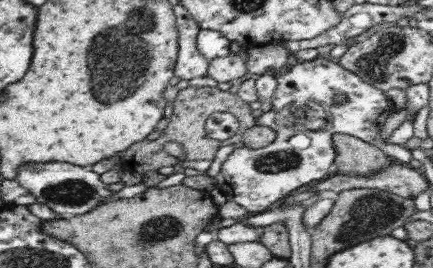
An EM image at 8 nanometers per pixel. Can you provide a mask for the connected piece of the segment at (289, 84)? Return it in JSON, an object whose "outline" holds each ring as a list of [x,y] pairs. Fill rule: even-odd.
{"outline":[[[317,57],[310,61],[299,61],[276,80],[277,87],[270,98],[271,109],[262,112],[254,119],[254,125],[266,126],[274,130],[274,141],[260,149],[250,149],[246,146],[234,149],[215,176],[217,187],[225,192],[229,199],[234,199],[251,214],[266,212],[298,188],[303,189],[320,180],[328,179],[334,173],[337,154],[333,135],[337,133],[351,135],[373,145],[386,119],[396,109],[382,90],[362,81],[362,78],[342,68],[332,58]]]}

